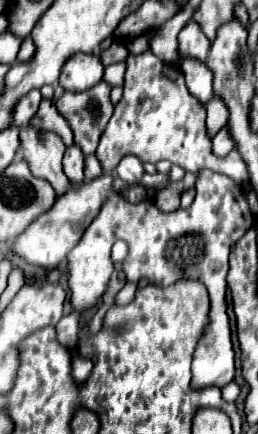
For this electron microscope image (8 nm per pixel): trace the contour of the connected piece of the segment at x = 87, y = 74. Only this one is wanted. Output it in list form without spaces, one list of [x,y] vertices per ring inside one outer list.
[[[99,52],[95,54],[75,54],[67,66],[63,66],[63,78],[59,84],[69,92],[83,92],[103,80],[105,66]]]

